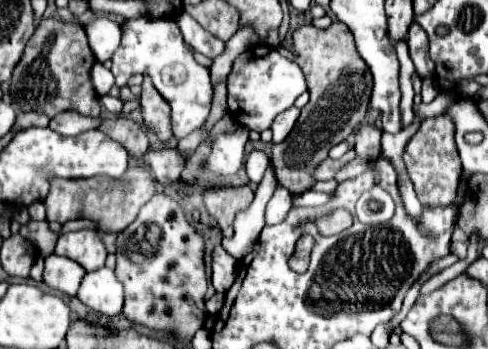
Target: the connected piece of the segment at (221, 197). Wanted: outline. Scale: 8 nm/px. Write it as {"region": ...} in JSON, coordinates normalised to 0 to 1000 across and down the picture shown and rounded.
{"region":[[[508,533],[496,539],[459,539],[459,544],[426,544],[418,556],[418,585],[426,613],[443,630],[455,670],[463,682],[475,676],[480,619],[512,590],[520,550]]]}

